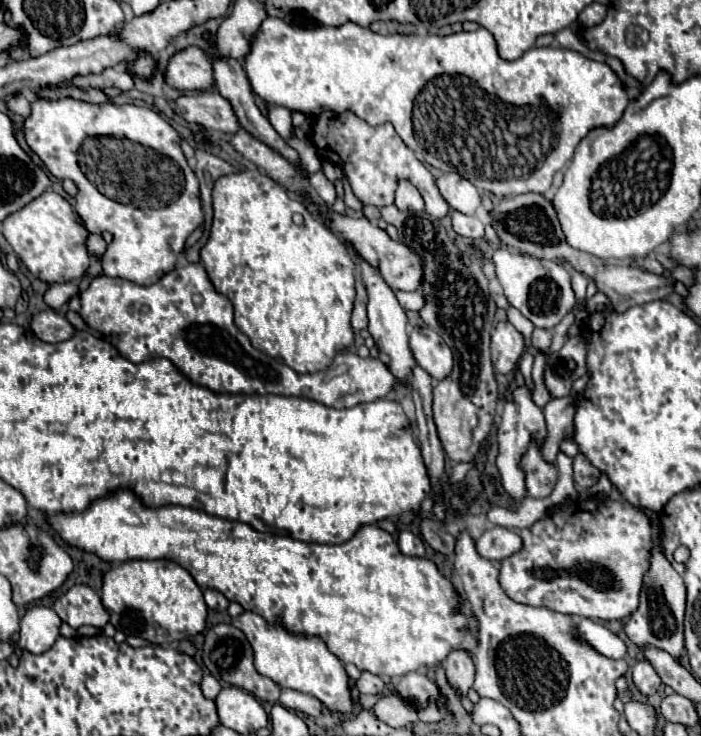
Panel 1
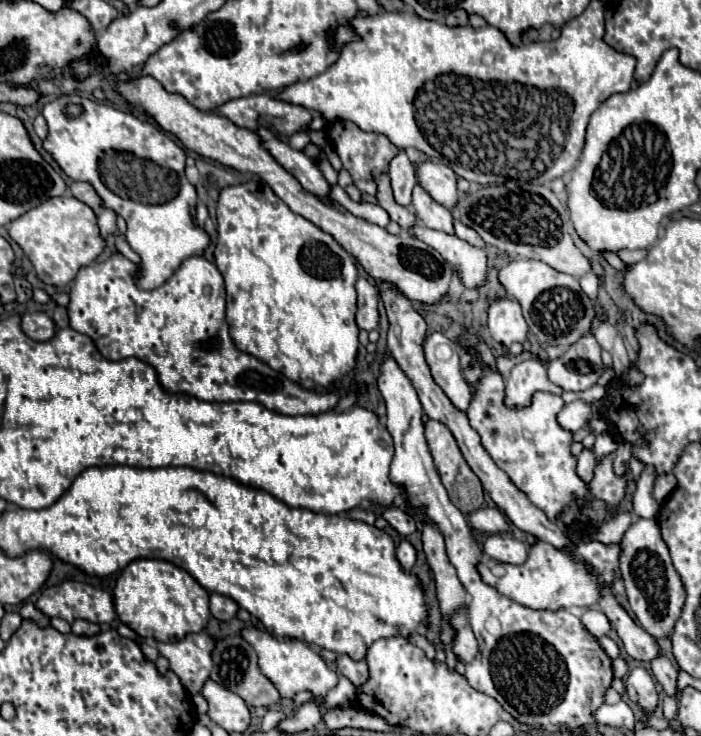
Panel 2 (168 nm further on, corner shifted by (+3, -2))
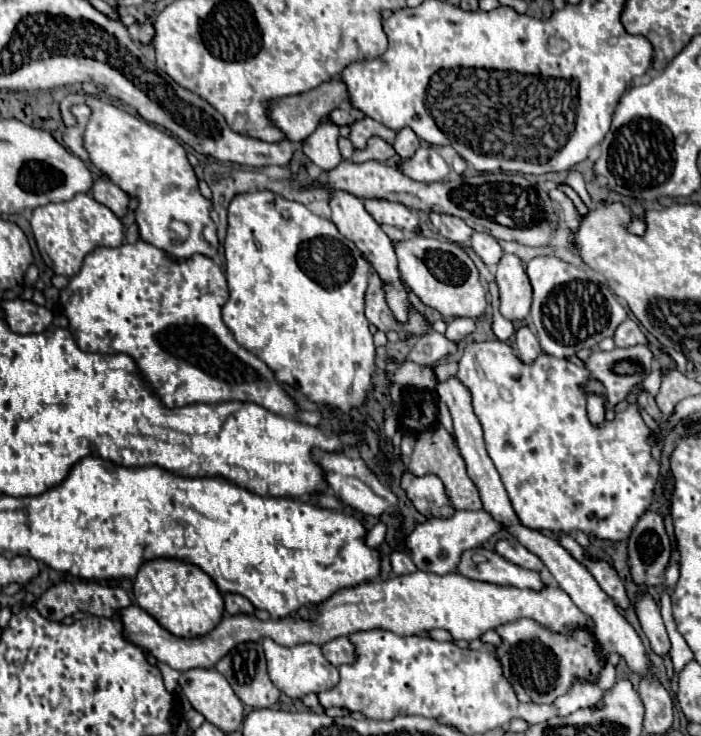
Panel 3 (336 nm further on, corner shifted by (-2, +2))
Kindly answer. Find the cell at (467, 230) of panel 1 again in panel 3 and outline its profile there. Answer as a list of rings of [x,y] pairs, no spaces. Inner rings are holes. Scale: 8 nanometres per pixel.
[[[473,233],[471,237],[471,247],[473,251],[483,259],[485,265],[497,265],[497,261],[503,255],[501,245],[497,243],[495,237],[491,237],[489,233]]]

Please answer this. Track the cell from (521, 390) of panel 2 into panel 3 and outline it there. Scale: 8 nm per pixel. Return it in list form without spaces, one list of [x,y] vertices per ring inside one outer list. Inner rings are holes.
[[[523,325],[515,331],[515,337],[517,337],[517,355],[521,355],[521,359],[525,359],[525,363],[531,363],[541,353],[541,347],[539,347],[539,341],[537,341],[533,329]]]

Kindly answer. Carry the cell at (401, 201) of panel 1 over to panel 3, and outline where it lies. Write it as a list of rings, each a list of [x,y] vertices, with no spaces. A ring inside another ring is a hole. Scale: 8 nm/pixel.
[[[403,127],[403,129],[397,131],[397,137],[395,137],[393,147],[395,147],[395,151],[397,151],[399,157],[409,159],[409,155],[413,155],[413,151],[417,151],[419,145],[421,145],[421,141],[419,141],[419,137],[415,135],[413,129]]]

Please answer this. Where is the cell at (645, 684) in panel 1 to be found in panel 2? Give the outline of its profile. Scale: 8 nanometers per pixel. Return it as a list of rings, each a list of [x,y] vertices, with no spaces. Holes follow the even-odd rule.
[[[636,667],[630,671],[626,681],[626,693],[634,703],[638,703],[640,709],[646,709],[646,711],[656,709],[656,703],[658,703],[656,685],[644,667]]]

